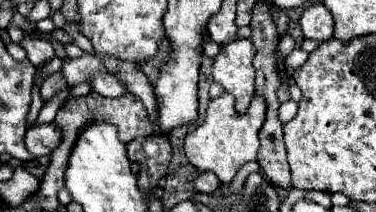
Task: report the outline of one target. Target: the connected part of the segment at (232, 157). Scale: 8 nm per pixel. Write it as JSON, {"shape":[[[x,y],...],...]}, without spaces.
{"shape":[[[223,94],[215,100],[209,102],[207,114],[205,114],[205,122],[187,134],[185,138],[185,156],[189,160],[189,164],[193,164],[199,172],[213,172],[225,186],[233,182],[237,170],[249,162],[257,158],[257,150],[259,150],[259,128],[263,126],[265,120],[265,100],[261,96],[253,96],[251,106],[247,110],[247,114],[239,116],[235,112],[235,100],[231,94]]]}

